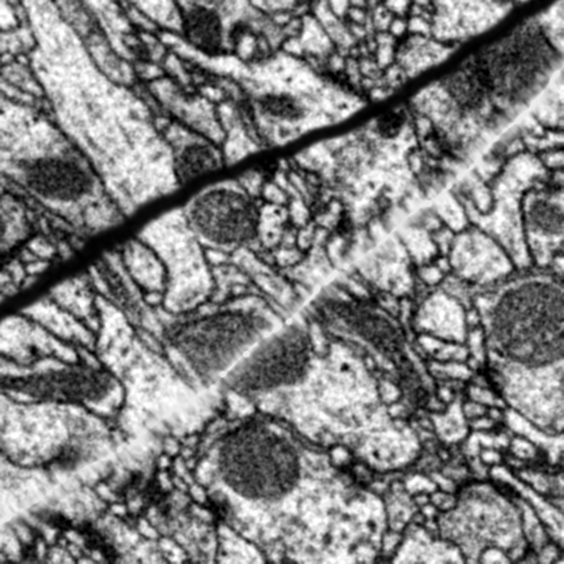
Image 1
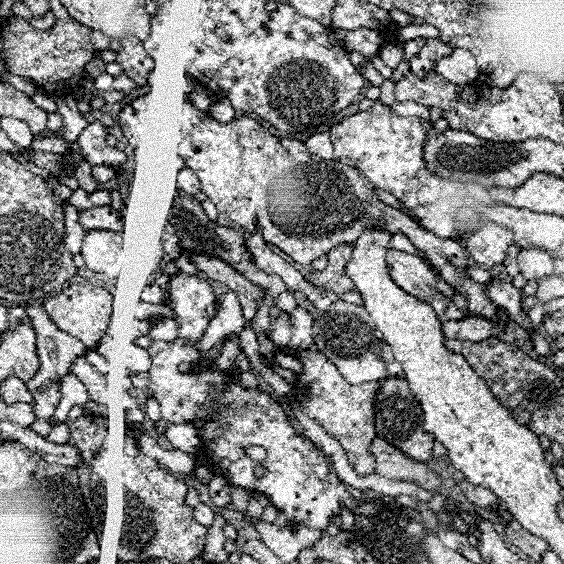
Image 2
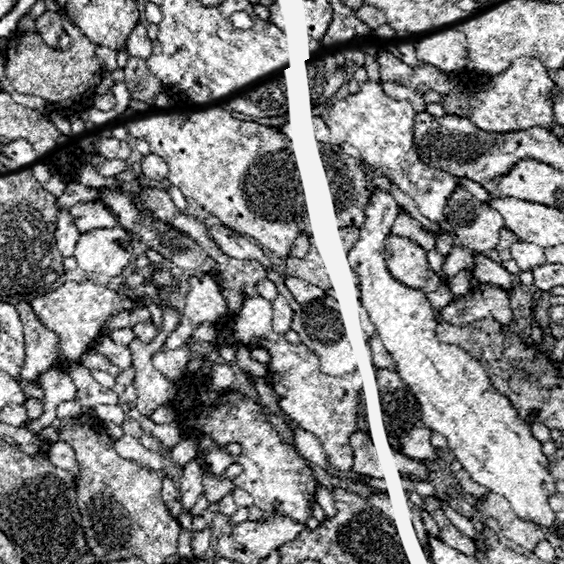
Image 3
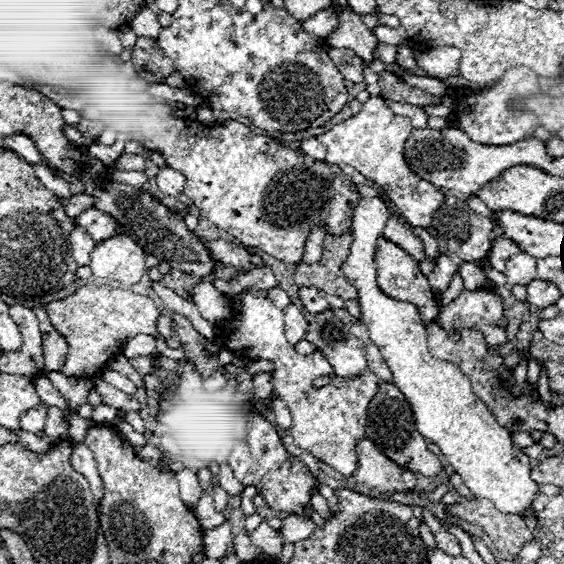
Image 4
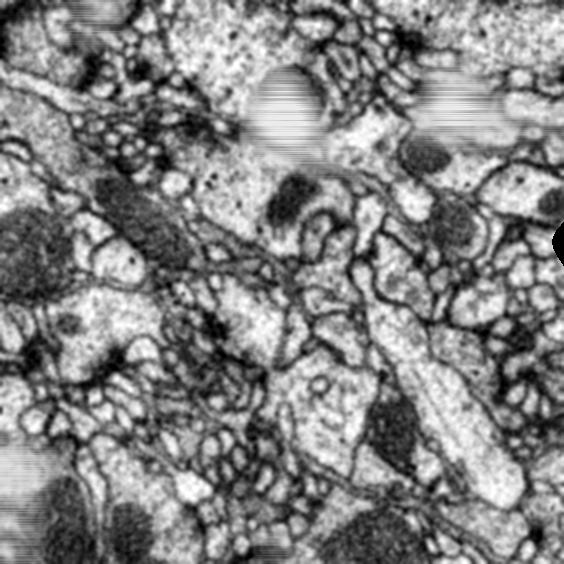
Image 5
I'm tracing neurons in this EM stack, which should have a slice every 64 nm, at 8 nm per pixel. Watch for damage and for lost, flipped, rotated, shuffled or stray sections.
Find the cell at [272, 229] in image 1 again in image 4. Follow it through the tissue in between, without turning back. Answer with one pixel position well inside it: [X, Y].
[296, 326]

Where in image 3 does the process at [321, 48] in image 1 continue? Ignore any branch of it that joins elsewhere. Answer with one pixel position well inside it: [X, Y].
[261, 538]

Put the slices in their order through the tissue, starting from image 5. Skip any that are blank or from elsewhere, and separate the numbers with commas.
5, 4, 3, 2, 1

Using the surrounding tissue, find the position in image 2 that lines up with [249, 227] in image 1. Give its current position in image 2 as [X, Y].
[319, 328]

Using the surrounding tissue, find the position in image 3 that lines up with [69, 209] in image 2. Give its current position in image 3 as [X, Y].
[64, 205]

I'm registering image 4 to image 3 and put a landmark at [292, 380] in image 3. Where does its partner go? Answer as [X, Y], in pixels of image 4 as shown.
[300, 386]

